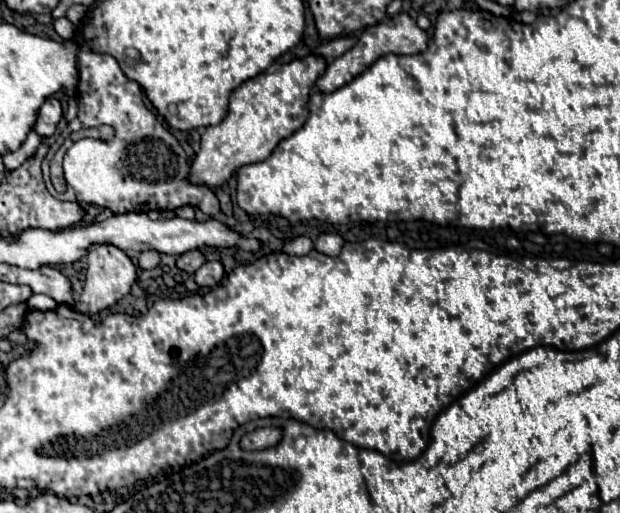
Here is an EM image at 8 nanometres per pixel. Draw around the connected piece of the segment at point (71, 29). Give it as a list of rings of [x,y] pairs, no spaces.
[[[59,18],[55,20],[55,32],[61,36],[61,38],[73,38],[75,36],[75,26],[67,20],[67,18]]]

